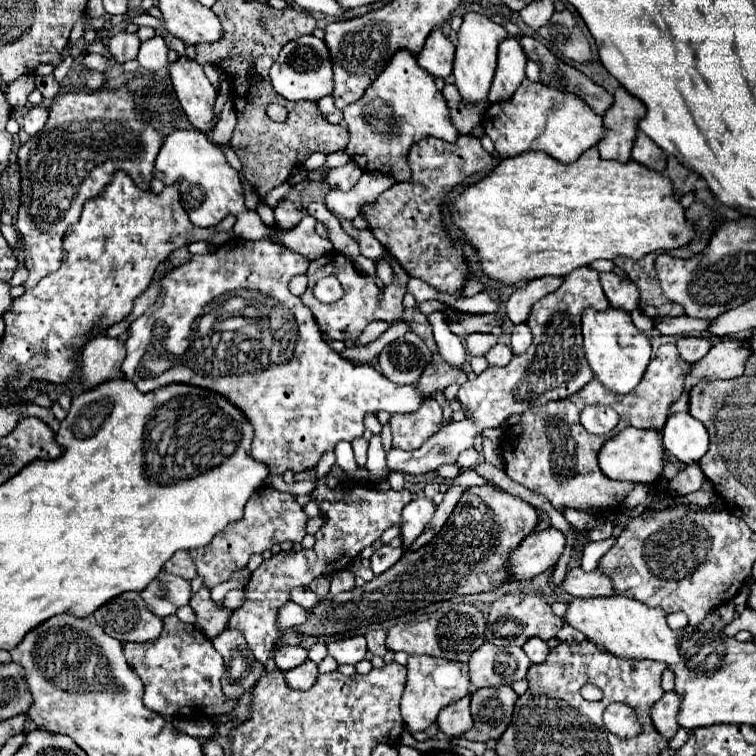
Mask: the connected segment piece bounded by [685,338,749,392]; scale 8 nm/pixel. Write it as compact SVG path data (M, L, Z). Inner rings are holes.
M737 338L719 340L701 362L693 364L691 372L685 378L685 390L689 392L697 382L707 380L729 380L739 378L745 370L745 360L749 358L749 350Z

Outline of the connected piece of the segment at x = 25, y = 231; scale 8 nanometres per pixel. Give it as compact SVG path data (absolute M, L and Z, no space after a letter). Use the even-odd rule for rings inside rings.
M129 86L119 88L101 88L101 90L87 90L87 92L69 92L65 96L57 96L49 108L49 120L43 130L31 136L17 152L17 164L21 170L21 204L17 212L17 232L21 234L21 244L25 252L25 268L29 270L29 278L25 288L33 288L43 276L55 272L63 260L63 236L71 224L79 220L81 208L87 200L97 198L101 190L113 180L117 170L123 170L133 178L133 182L141 190L151 190L153 178L153 164L157 152L163 144L161 134L145 124L133 102L133 94Z

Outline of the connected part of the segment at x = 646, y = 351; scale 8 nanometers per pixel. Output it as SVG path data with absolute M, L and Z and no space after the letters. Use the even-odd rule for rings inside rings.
M609 306L607 310L587 308L585 314L581 316L581 326L583 326L583 348L593 374L603 382L605 388L617 394L631 392L641 382L645 368L651 360L649 338L635 328L629 312L613 306Z

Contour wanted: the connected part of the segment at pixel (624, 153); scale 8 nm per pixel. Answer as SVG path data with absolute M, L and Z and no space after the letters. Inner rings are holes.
M625 88L615 92L613 106L605 112L605 136L597 144L599 156L617 162L629 162L631 148L637 136L637 124L645 118L647 108L635 96L631 96Z

